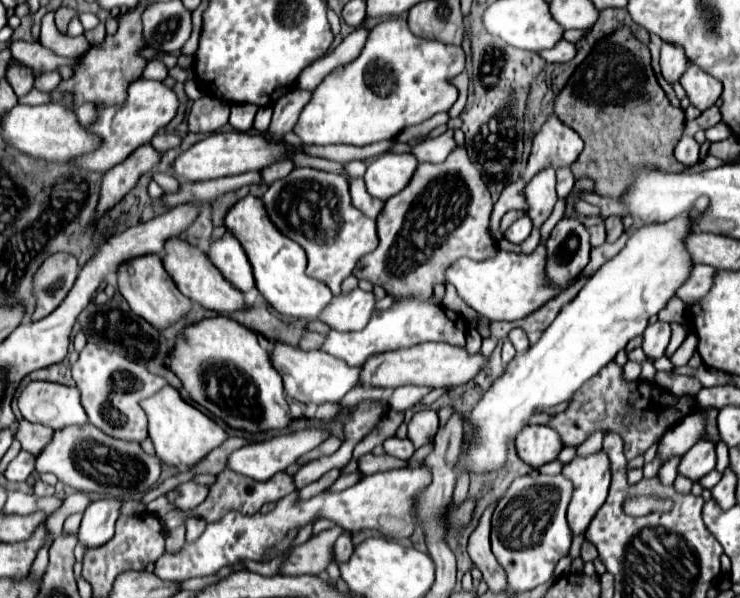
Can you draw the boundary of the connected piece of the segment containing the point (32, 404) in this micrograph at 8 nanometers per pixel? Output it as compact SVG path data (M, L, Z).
M31 382L19 396L19 408L25 420L53 430L87 422L87 414L79 402L79 390L53 382Z

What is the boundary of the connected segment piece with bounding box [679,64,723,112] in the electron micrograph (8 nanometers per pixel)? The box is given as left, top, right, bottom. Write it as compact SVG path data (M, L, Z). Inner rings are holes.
M689 64L689 68L685 70L685 74L681 76L681 86L687 92L687 98L691 102L691 106L699 108L701 112L711 108L719 96L721 96L721 82L715 80L713 76L705 74L701 68Z

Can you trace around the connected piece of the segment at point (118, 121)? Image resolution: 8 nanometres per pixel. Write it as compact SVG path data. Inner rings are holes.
M139 78L137 82L133 82L129 86L129 98L123 106L99 110L97 112L99 120L93 126L89 126L91 132L95 132L103 138L101 148L85 154L81 158L75 158L69 164L71 166L81 166L81 168L87 168L87 170L95 170L95 172L107 172L115 164L123 162L133 150L147 144L157 134L157 130L165 128L177 116L177 108L179 108L179 98L169 86L165 86L163 82L157 82L157 80Z

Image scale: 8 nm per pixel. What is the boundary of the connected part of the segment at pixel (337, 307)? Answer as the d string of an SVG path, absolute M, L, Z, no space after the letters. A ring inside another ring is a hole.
M361 288L341 294L327 304L327 308L321 312L319 320L327 324L331 330L337 332L351 332L351 330L361 330L371 314L375 310L375 298L373 292L363 292Z

